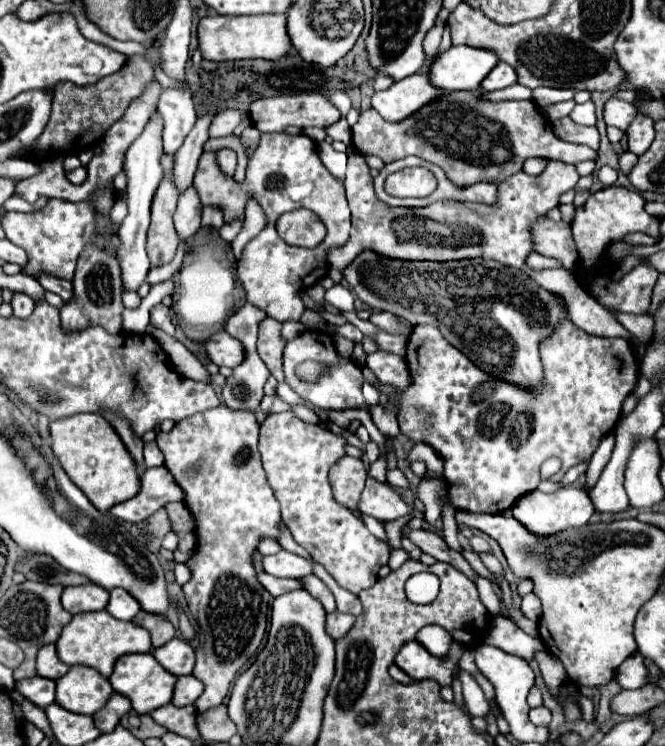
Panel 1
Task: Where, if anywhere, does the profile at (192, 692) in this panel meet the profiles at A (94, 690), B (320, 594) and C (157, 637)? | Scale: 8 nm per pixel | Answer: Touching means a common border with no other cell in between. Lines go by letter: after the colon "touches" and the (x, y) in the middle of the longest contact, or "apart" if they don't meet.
A: apart
B: apart
C: apart

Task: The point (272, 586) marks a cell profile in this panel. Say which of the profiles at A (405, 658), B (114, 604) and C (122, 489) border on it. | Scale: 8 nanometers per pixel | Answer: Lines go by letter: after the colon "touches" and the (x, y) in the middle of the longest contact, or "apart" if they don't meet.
A: apart
B: apart
C: apart

